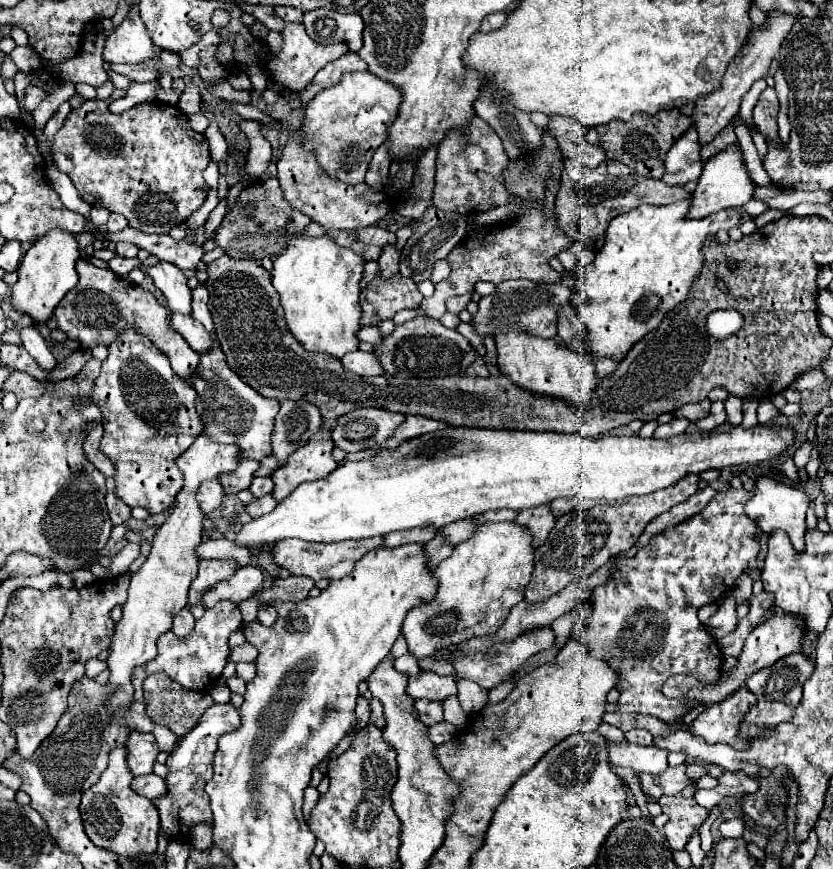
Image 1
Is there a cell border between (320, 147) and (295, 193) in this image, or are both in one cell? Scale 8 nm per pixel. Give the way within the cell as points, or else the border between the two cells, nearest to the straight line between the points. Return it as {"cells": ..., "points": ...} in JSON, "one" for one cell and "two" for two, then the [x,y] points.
{"cells":"two","points":[[298,128],[301,129],[303,135],[304,148],[316,156],[321,171],[326,173],[326,176],[344,181],[349,185],[365,183]]}

